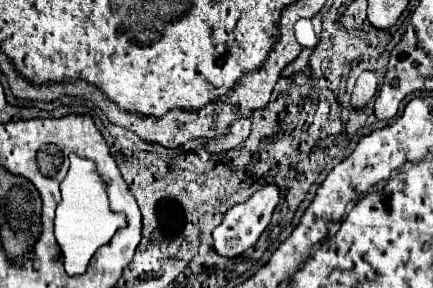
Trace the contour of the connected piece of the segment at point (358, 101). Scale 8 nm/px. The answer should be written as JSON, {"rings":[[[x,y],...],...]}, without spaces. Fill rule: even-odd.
{"rings":[[[362,72],[352,92],[352,106],[364,108],[374,98],[376,90],[378,90],[378,76],[374,72]]]}

